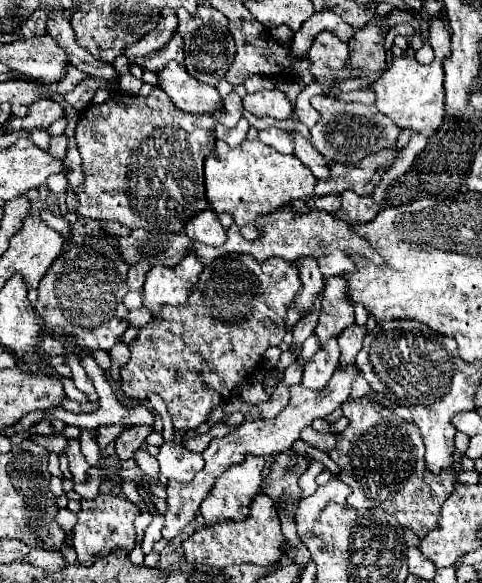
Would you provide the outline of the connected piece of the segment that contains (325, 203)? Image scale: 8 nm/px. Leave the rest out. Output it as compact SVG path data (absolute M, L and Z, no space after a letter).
M329 194L328 196L321 197L315 196L315 198L307 200L307 204L311 209L337 212L339 210L339 196L337 194Z

